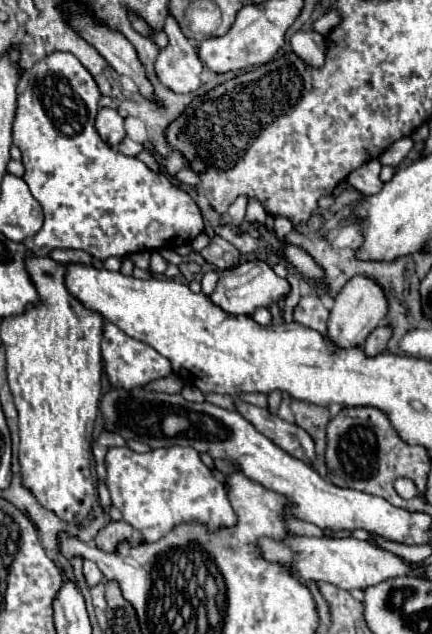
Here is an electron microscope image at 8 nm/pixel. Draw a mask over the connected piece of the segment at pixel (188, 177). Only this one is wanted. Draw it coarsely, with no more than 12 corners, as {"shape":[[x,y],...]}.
{"shape":[[189,166],[176,175],[180,184],[195,186],[200,183],[199,175]]}

